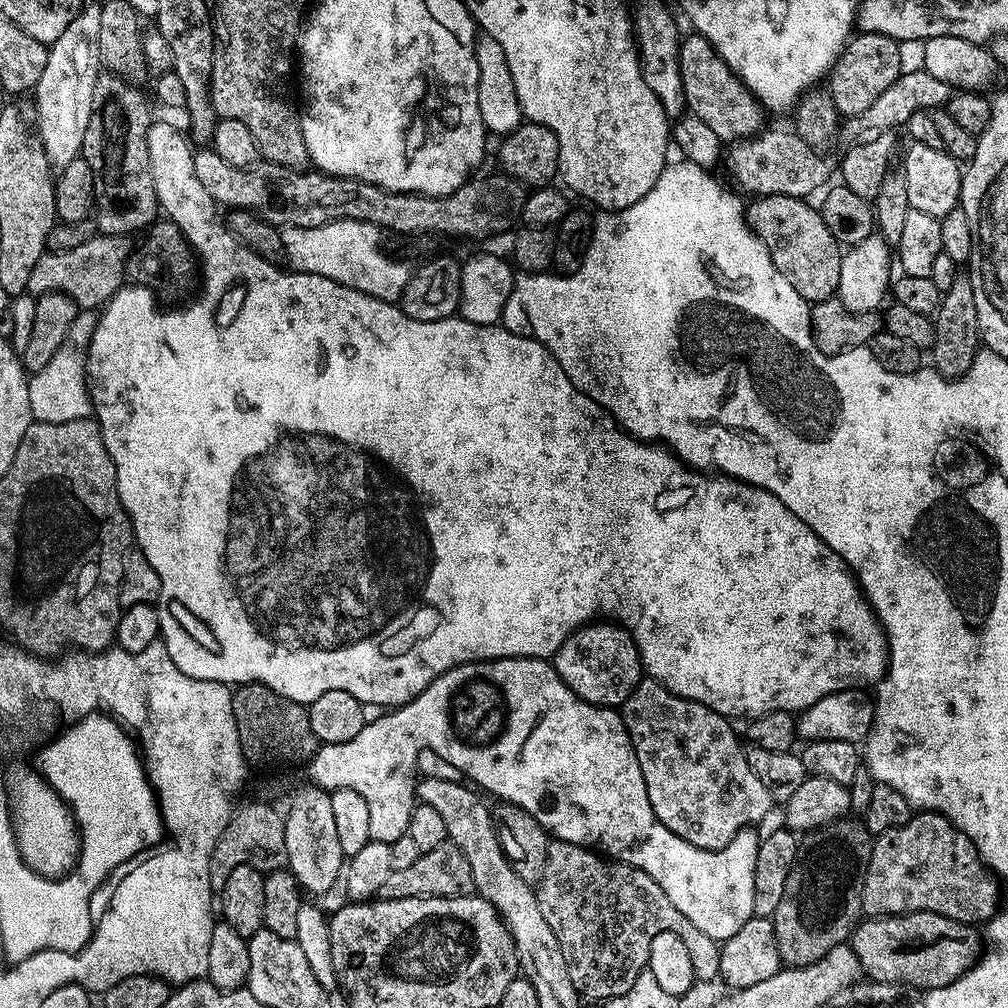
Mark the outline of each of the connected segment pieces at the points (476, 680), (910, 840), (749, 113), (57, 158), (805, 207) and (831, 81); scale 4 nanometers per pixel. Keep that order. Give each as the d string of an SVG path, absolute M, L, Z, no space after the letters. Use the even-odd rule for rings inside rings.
M515 656L504 660L478 660L474 664L459 664L446 670L441 676L434 678L434 682L430 682L430 686L426 686L426 690L422 690L422 694L418 694L410 703L393 707L391 710L385 711L384 716L378 718L376 722L365 724L362 730L358 730L358 734L354 734L354 738L350 738L350 742L321 744L310 761L313 776L311 779L327 790L338 788L358 790L358 794L362 794L362 798L366 798L366 806L370 810L369 837L380 843L393 844L395 840L406 834L406 812L405 809L400 809L400 791L404 788L404 768L410 767L419 758L423 748L437 752L446 763L461 768L472 779L477 780L486 791L501 796L499 798L501 801L519 805L520 808L529 812L543 826L544 831L551 834L555 839L565 840L571 844L581 844L584 848L599 850L603 855L613 860L620 860L623 864L632 864L636 868L641 868L643 872L650 874L650 878L654 878L654 882L658 882L658 886L662 886L666 898L670 898L674 902L674 906L680 908L683 916L688 916L690 922L694 922L698 926L698 930L710 934L710 938L714 938L717 942L729 940L734 933L742 930L745 919L752 916L754 862L758 854L761 837L755 836L752 833L755 831L751 827L746 827L725 848L713 850L694 846L690 842L678 838L678 834L674 834L666 826L662 826L650 806L650 798L646 794L646 782L642 778L642 766L638 766L636 751L628 740L628 731L624 725L623 715L615 707L588 704L585 700L578 699L570 688L562 682L562 678L556 673L555 667L547 659L535 660L525 656Z
M920 810L902 826L881 832L873 839L860 907L868 918L905 916L907 912L933 912L960 924L980 926L991 920L1001 907L999 886L997 877L981 858L980 849L970 842L966 833L955 828L942 814Z
M685 35L680 41L680 73L687 109L706 122L721 142L743 142L756 136L765 127L766 112L755 93L743 84L705 36L691 35Z
M90 8L81 10L78 15L73 16L68 21L68 26L64 33L58 37L48 50L46 58L46 70L42 70L42 78L38 78L34 89L36 96L36 120L34 116L34 126L38 131L40 141L44 147L44 153L48 163L53 169L59 170L70 166L70 162L81 159L84 151L84 135L86 126L90 126L90 114L92 113L92 99L94 98L94 86L102 75L102 65L100 62L100 51L96 45L96 35L98 34L99 11L90 11Z
M765 195L756 202L749 203L746 208L748 227L766 246L774 266L778 266L780 273L804 300L821 304L824 300L833 299L838 293L842 248L834 234L830 234L819 211L813 205L811 208L807 199L798 197Z
M866 32L856 34L844 45L832 71L826 80L826 91L832 96L832 101L841 117L858 116L871 105L894 83L901 74L899 68L900 41L886 34Z

